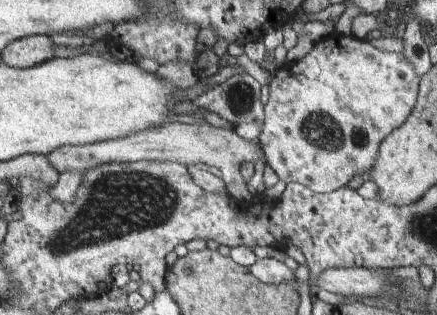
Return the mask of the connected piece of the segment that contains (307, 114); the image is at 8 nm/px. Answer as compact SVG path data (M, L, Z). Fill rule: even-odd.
M332 32L300 61L285 63L275 72L266 92L266 123L260 137L267 164L288 182L300 182L315 192L329 194L349 180L366 174L379 158L381 144L405 124L418 100L420 76L405 53L381 51L366 38Z

